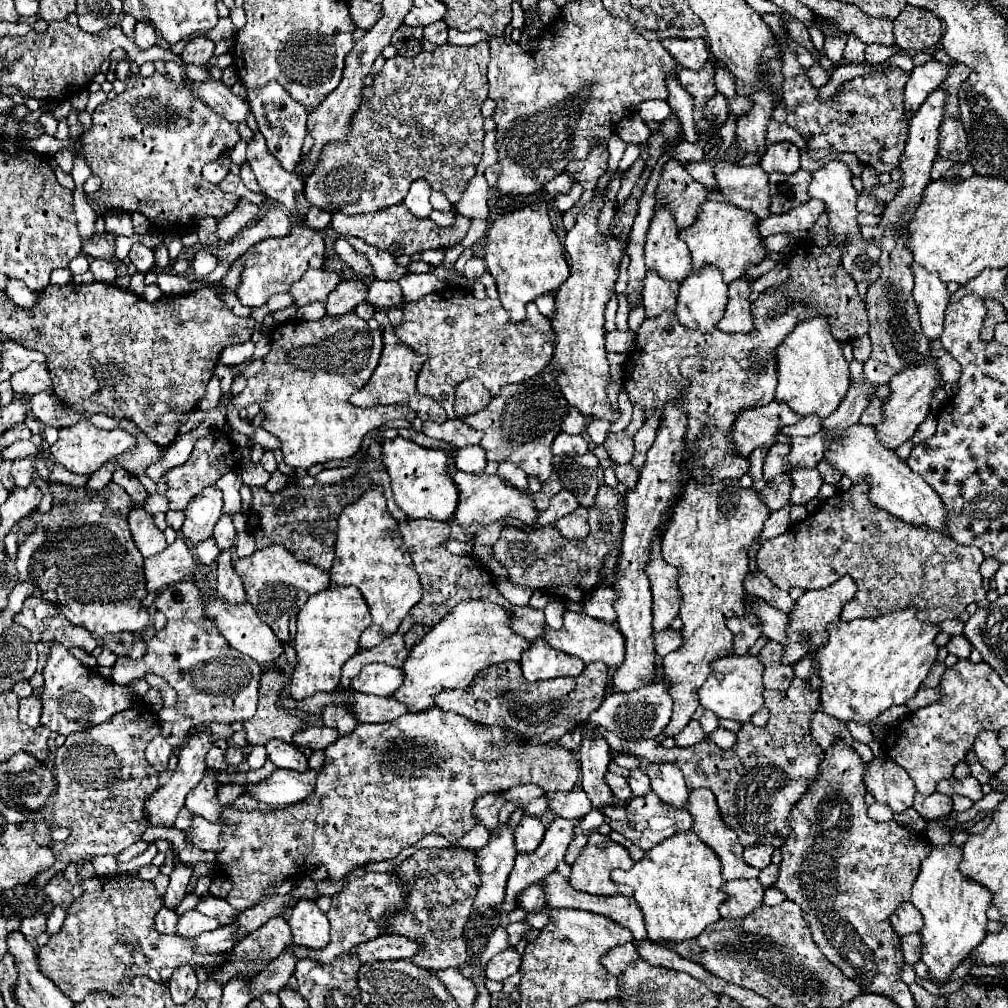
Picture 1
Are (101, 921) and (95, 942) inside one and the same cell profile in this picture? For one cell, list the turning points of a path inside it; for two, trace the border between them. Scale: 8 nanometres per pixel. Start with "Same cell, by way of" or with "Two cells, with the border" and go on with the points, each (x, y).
Same cell, by way of (97, 932)

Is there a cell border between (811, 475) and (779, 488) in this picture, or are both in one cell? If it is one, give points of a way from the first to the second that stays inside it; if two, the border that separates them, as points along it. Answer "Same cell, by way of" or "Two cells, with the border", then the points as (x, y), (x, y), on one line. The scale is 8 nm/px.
Two cells, with the border (788, 504), (793, 490), (793, 480), (791, 478), (791, 475)

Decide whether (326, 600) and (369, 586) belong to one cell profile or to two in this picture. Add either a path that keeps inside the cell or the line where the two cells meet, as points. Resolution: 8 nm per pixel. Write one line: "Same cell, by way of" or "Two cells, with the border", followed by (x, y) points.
Two cells, with the border (333, 585), (353, 585), (353, 587), (359, 589), (365, 601), (367, 601), (372, 621), (371, 625), (361, 633), (359, 641), (361, 649)

